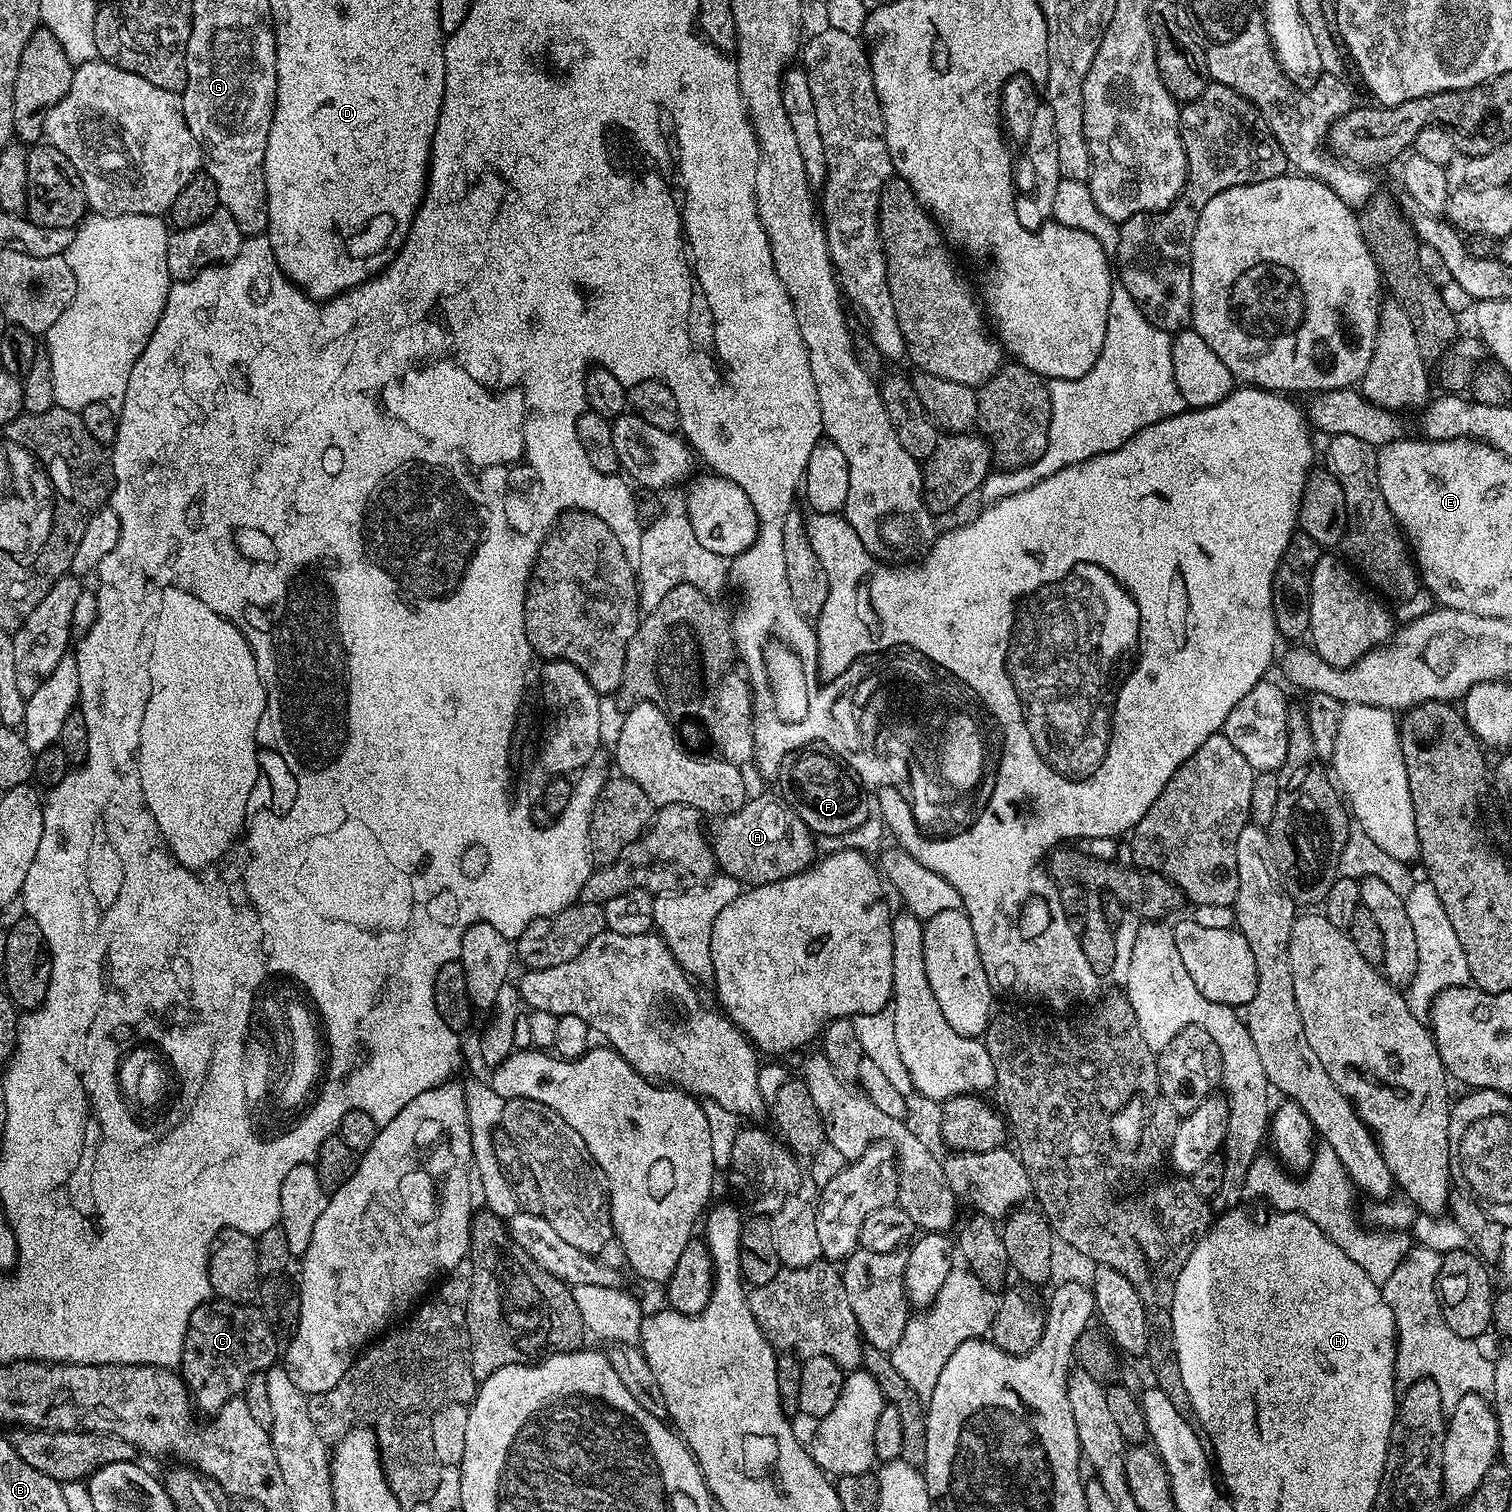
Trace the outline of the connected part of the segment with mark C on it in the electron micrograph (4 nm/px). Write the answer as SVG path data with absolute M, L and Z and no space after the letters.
M209 1298L198 1305L194 1314L190 1314L184 1353L178 1365L195 1407L215 1414L229 1400L237 1399L252 1375L267 1372L277 1363L276 1340L277 1333L272 1331L259 1307L219 1298Z

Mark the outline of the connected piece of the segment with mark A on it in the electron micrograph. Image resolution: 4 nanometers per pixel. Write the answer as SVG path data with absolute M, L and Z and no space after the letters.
M776 794L755 796L745 800L737 812L719 817L710 828L710 843L719 871L753 888L805 872L818 856L817 837L786 801Z

